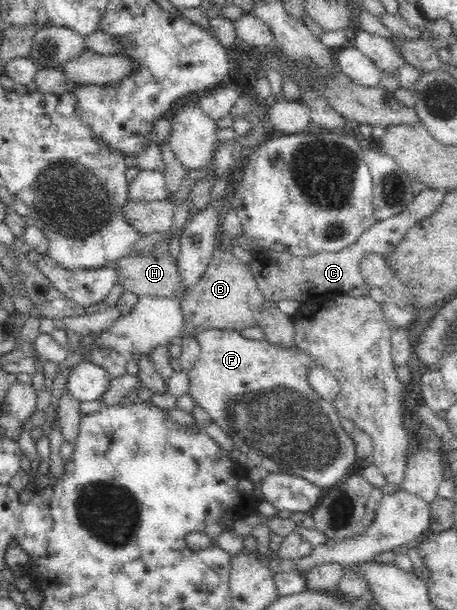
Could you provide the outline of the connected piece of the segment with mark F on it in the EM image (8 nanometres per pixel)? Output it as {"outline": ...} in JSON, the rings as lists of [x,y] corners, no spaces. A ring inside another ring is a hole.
{"outline":[[[206,329],[198,333],[196,339],[200,344],[200,354],[195,365],[187,371],[188,394],[195,405],[203,407],[207,415],[232,438],[235,447],[247,457],[248,464],[264,467],[273,473],[303,477],[324,491],[350,475],[358,463],[355,440],[343,430],[333,404],[311,388],[308,374],[316,364],[309,352],[297,345],[285,348],[265,339],[248,339],[239,331],[229,329]]]}

